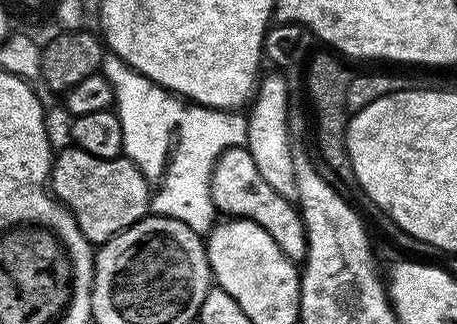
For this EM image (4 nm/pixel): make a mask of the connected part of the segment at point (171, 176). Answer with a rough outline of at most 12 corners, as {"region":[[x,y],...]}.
{"region":[[108,51],[124,156],[150,210],[208,234],[246,114],[194,105]]}

